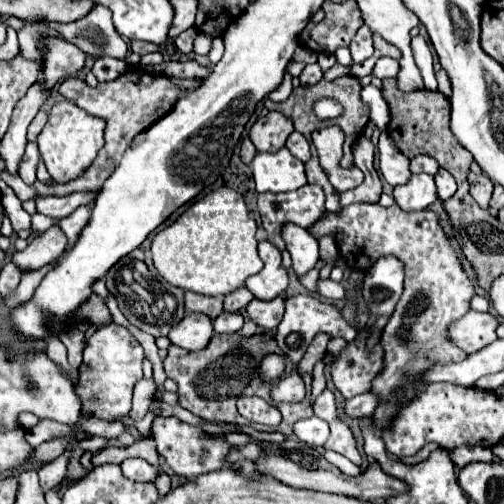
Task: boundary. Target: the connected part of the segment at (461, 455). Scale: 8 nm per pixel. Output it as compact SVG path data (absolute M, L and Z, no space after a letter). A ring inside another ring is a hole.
M470 445L470 447L456 447L450 451L450 459L454 461L454 465L458 465L460 469L470 465L470 463L476 463L476 461L484 461L484 463L490 463L492 461L492 449L488 447L480 447L480 445Z

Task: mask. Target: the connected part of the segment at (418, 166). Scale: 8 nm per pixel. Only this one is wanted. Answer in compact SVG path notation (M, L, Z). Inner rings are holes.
M418 155L410 161L410 171L412 173L428 173L428 175L436 175L440 169L438 161L434 161L430 155Z

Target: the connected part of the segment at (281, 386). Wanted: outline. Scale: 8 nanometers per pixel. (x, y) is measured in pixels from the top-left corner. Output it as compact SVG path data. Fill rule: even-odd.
M292 373L290 377L280 379L274 387L272 387L272 399L276 401L302 401L304 399L304 383L300 379L298 373Z

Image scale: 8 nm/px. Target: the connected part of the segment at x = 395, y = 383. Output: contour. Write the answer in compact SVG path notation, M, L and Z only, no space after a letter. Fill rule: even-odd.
M352 203L336 213L324 213L308 233L316 239L326 235L334 237L342 259L358 271L368 271L378 257L384 255L394 255L404 263L404 293L382 331L382 371L374 377L370 389L370 393L378 395L378 405L370 419L376 429L384 431L400 409L424 391L424 377L432 365L448 365L466 357L466 353L450 341L448 327L470 311L470 301L476 295L474 281L466 275L438 213L430 209L404 213L396 203L392 207Z

